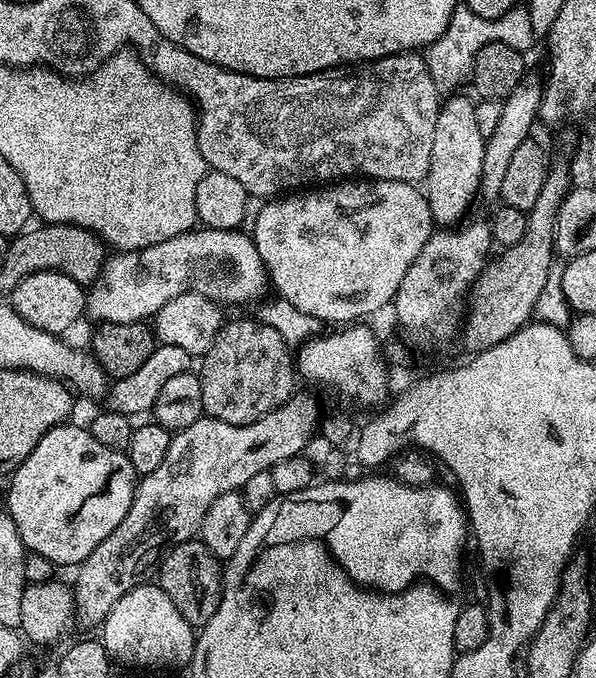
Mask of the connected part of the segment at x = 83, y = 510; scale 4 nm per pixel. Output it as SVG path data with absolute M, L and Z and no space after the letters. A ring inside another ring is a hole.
M65 422L50 429L40 439L38 446L11 473L8 484L8 507L6 512L12 516L18 534L28 552L37 552L49 560L53 566L72 564L79 566L84 559L111 534L126 518L136 493L138 473L127 454L102 446L88 432L87 427Z

